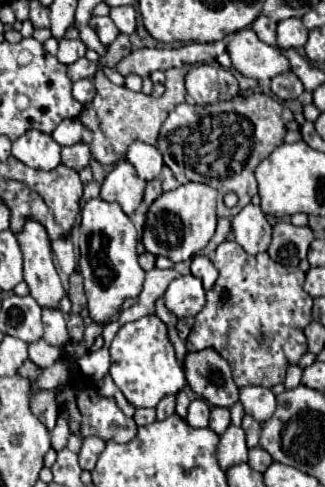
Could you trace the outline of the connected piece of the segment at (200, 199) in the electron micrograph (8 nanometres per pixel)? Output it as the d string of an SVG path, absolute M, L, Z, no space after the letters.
M187 182L171 192L163 192L149 206L147 212L147 222L143 230L145 250L153 256L165 256L175 264L197 256L215 234L215 224L217 224L215 202L217 202L217 192L207 184L197 184L197 182Z

